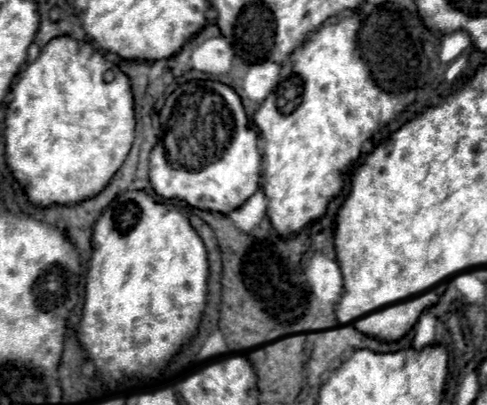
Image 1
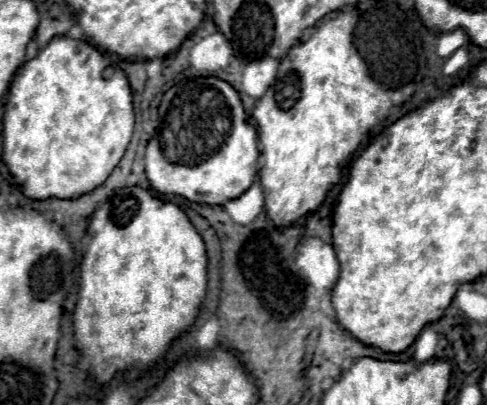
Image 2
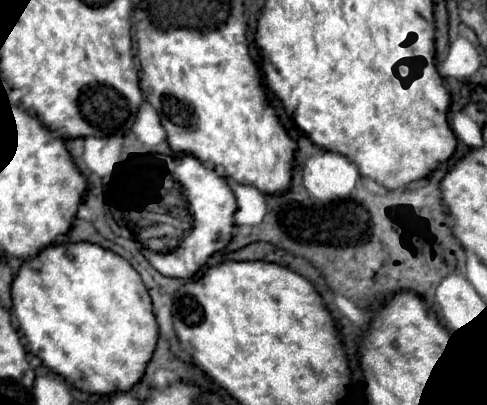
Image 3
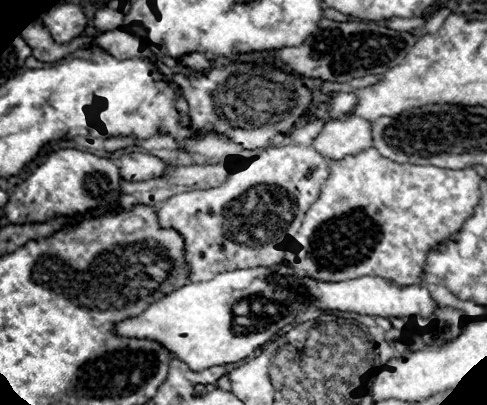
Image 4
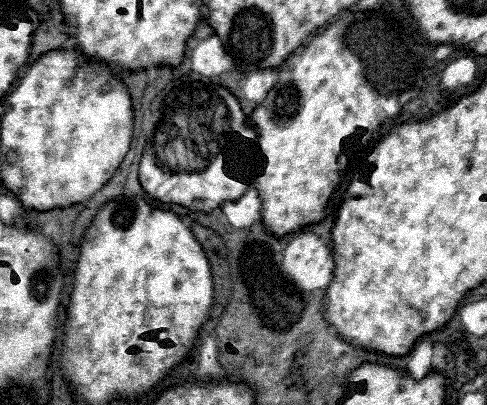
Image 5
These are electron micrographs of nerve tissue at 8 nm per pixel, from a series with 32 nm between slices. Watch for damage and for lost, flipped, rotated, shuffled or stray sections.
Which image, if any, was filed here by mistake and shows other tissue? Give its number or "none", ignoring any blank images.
4

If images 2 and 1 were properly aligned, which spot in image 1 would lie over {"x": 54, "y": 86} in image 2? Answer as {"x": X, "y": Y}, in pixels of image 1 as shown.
{"x": 55, "y": 90}

